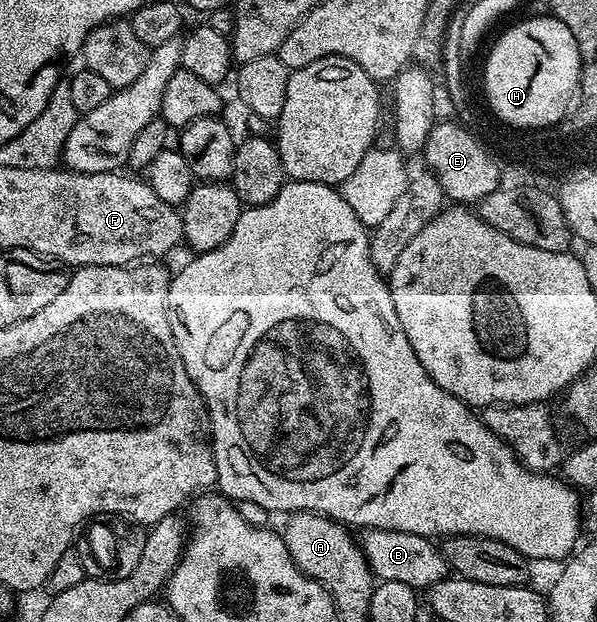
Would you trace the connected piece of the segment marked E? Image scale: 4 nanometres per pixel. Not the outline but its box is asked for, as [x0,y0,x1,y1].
[422,122,496,205]

